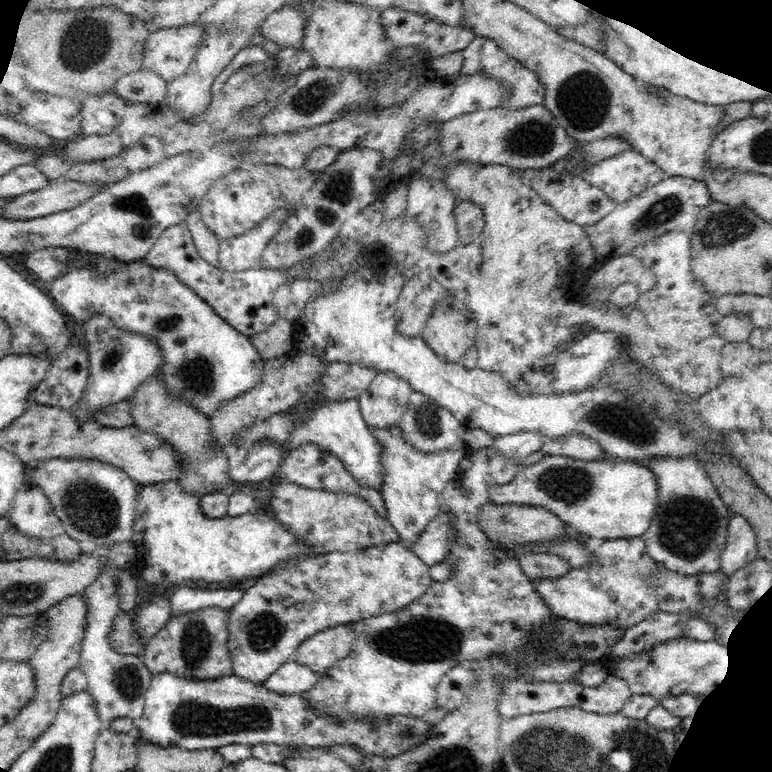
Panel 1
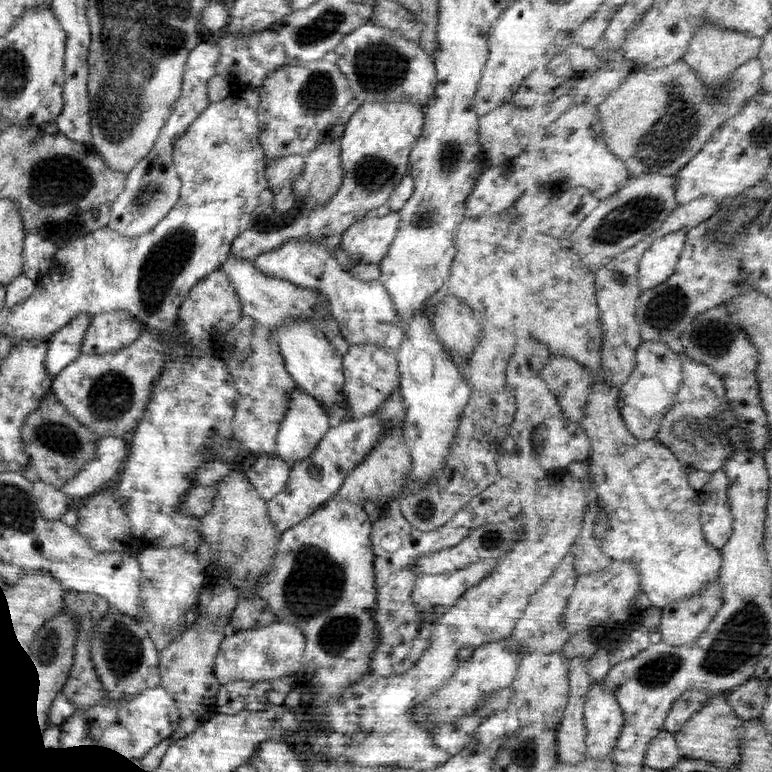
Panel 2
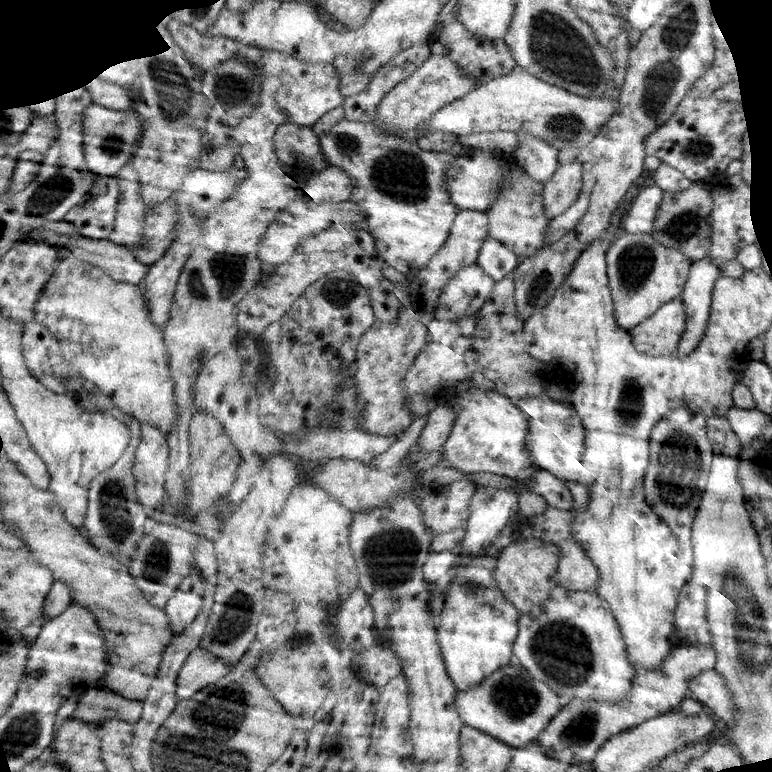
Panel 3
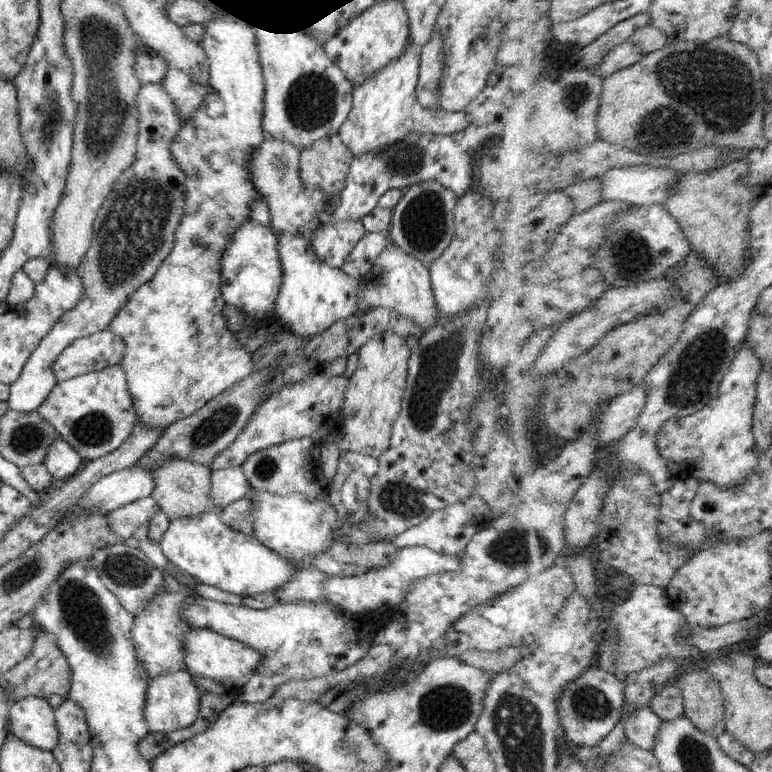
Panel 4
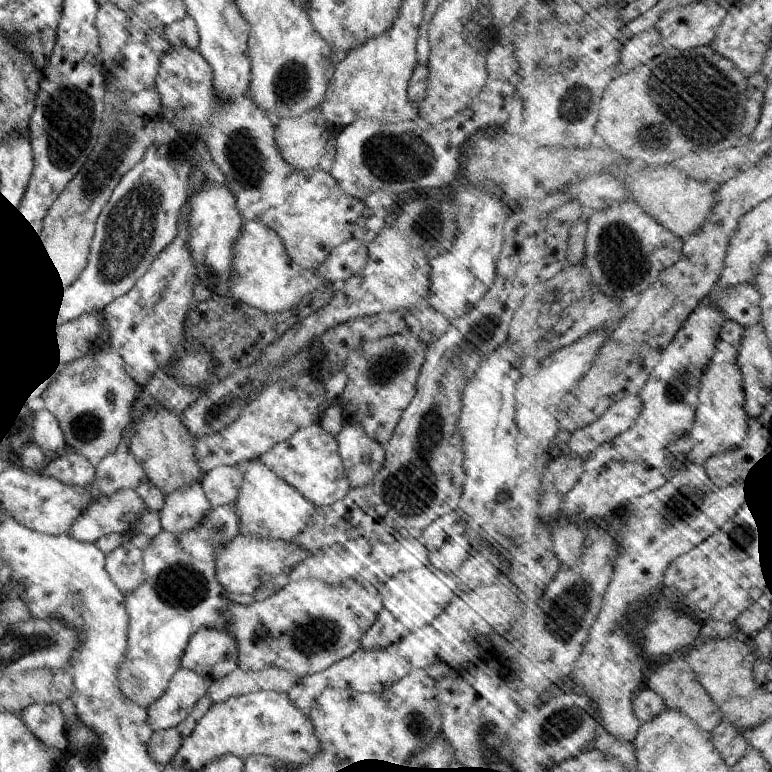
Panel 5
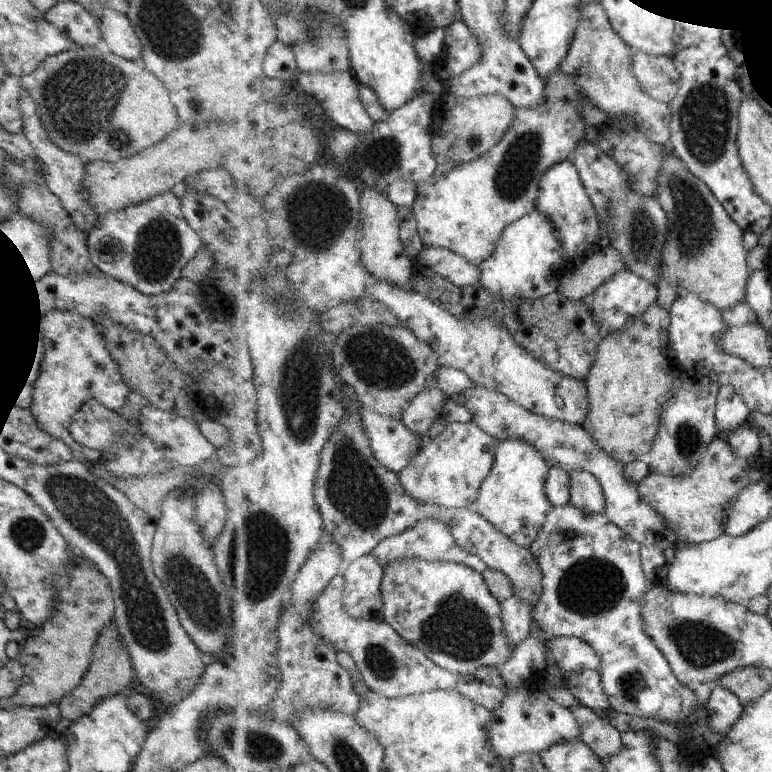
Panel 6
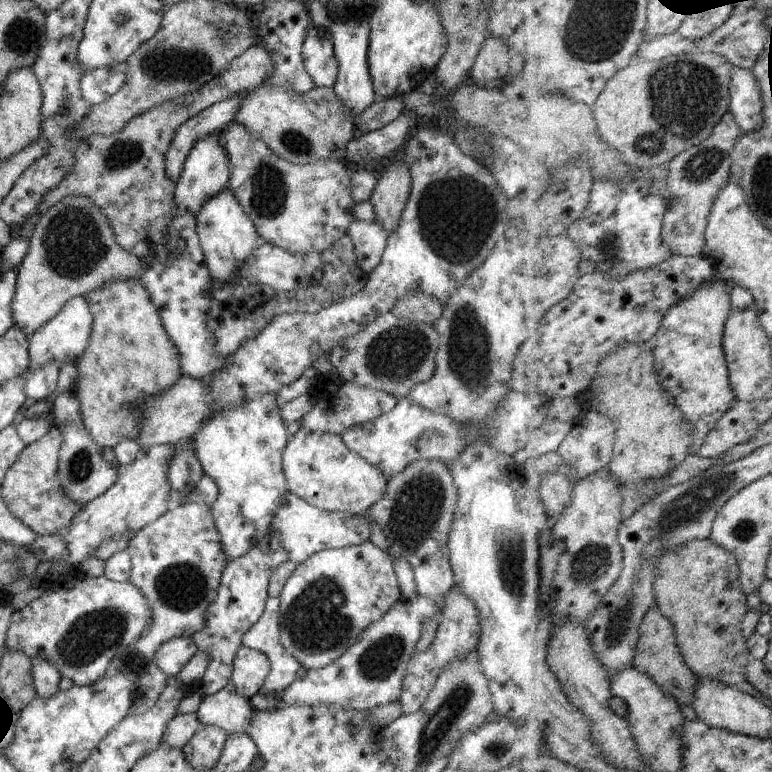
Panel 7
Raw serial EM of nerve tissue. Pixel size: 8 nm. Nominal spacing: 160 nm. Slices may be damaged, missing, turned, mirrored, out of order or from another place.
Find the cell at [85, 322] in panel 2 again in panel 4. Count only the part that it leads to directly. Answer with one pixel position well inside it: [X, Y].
[131, 235]

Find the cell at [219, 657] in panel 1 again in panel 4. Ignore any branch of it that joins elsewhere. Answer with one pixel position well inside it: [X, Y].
[22, 439]

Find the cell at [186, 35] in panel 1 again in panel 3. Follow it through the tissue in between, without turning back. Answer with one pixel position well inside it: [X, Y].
[109, 137]

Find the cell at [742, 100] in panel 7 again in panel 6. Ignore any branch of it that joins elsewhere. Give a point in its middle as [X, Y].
[5, 110]

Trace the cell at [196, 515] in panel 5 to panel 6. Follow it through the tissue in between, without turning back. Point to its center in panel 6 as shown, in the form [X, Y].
[586, 492]

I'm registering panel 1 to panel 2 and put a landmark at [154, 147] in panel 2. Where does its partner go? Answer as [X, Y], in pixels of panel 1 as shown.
[522, 709]

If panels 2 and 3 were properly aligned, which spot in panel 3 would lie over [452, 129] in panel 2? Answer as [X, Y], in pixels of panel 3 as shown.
[410, 655]

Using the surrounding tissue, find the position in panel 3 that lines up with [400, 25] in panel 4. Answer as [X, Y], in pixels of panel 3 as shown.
[489, 739]

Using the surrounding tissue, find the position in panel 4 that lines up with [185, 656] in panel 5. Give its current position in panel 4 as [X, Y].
[185, 661]

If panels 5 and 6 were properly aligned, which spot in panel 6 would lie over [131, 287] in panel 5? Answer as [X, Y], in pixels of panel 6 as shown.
[640, 287]

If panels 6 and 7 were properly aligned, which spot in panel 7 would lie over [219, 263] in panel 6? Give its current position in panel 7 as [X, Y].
[552, 263]

